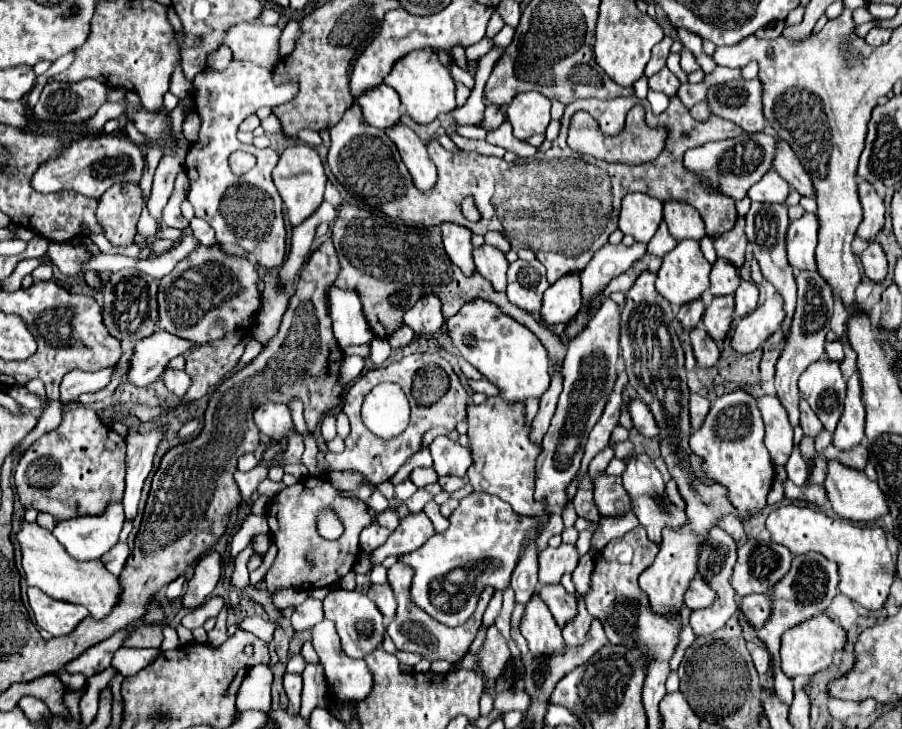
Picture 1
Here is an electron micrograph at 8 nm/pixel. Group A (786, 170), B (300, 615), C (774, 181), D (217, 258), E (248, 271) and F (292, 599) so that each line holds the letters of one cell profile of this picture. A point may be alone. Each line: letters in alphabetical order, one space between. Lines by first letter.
A
B
C
D E
F

